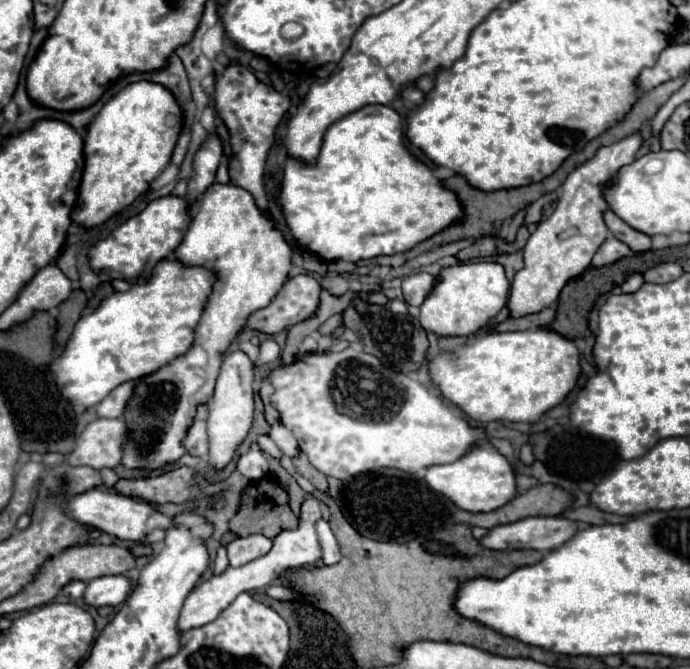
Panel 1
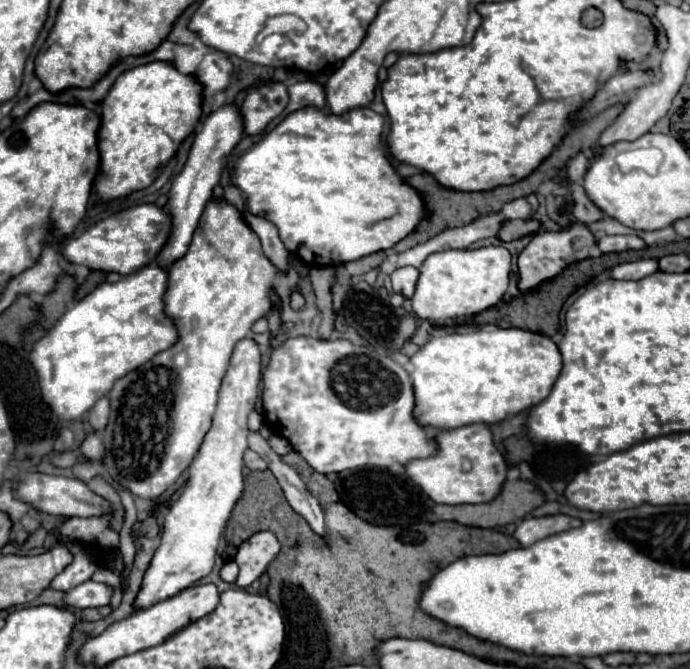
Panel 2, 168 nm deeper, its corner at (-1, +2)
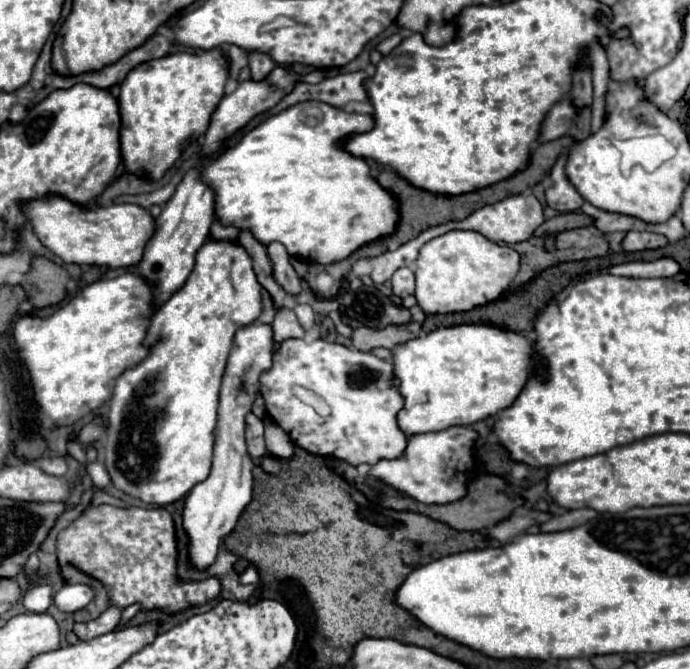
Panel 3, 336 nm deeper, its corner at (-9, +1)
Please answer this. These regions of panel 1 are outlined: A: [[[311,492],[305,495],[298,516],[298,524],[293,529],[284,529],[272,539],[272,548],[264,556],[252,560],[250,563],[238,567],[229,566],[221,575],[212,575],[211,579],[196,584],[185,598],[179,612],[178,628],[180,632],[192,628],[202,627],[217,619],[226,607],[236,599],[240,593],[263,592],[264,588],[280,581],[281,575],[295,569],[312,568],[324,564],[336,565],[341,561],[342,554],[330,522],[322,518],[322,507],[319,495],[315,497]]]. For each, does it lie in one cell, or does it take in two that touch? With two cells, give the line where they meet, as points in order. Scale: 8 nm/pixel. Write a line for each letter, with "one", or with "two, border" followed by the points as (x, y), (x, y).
A: two, border (322, 518), (315, 526), (317, 540), (322, 553), (321, 562)

